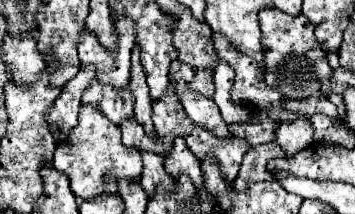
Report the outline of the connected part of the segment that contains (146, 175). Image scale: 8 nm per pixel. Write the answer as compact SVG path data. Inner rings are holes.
M142 152L142 162L144 162L144 172L142 172L142 178L140 178L140 184L142 188L148 192L148 194L154 194L156 186L162 184L164 188L172 190L172 176L168 176L168 172L164 170L164 160L160 156L152 156L150 152Z

